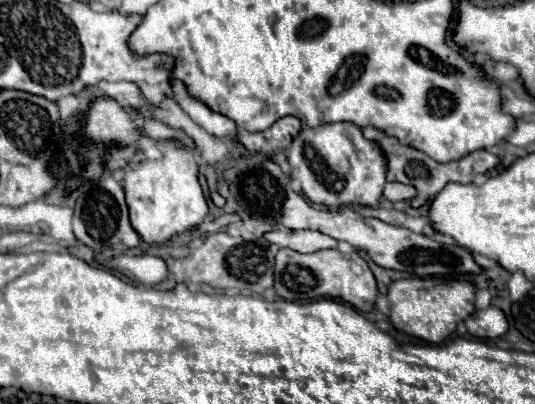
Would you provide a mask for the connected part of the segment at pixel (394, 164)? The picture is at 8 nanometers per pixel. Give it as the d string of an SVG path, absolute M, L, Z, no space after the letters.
M369 126L369 128L363 130L363 134L365 134L365 138L375 140L375 142L383 148L383 152L385 152L385 156L387 156L387 180L391 180L391 182L401 182L401 184L409 184L409 186L413 186L413 188L417 190L417 196L415 196L415 200L411 202L413 208L427 204L431 198L435 198L435 196L445 188L445 184L449 184L449 182L469 184L475 174L485 174L485 172L489 172L489 170L493 170L495 166L499 166L499 162L501 162L497 154L491 154L491 152L487 152L487 150L479 150L479 152L473 152L473 154L465 156L463 160L449 162L449 164L439 164L439 162L435 162L433 158L429 158L425 152L419 152L417 148L401 146L401 142L399 142L397 138L387 136L387 134L385 134L383 130L379 130L379 128Z

